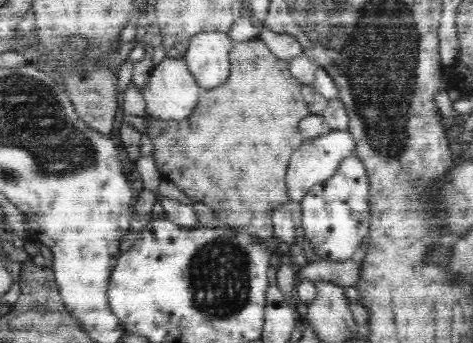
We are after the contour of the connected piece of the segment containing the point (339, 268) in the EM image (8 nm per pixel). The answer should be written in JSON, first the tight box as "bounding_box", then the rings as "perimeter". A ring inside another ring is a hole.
{"bounding_box":[298,259,360,286],"perimeter":[[[351,259],[347,262],[331,262],[319,260],[309,262],[304,267],[298,267],[300,280],[327,281],[331,284],[356,286],[359,282],[360,262]]]}

